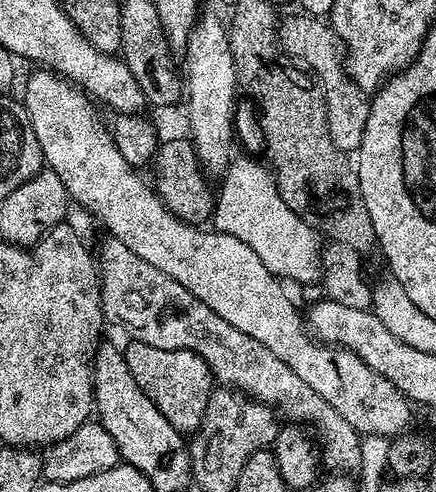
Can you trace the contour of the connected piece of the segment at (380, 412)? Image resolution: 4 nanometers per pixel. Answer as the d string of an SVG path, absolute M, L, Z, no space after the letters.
M37 69L25 83L23 102L31 117L31 129L35 129L35 137L39 137L44 166L55 172L59 181L63 181L70 200L76 206L78 203L86 207L109 230L108 234L112 238L123 241L123 245L147 261L147 265L155 265L155 269L179 281L183 289L219 313L227 325L235 325L235 329L247 333L247 337L255 337L259 345L267 345L267 349L271 349L271 353L283 361L283 365L291 368L305 384L311 385L311 389L315 389L315 393L319 393L319 397L323 397L323 401L327 401L327 405L331 405L331 409L335 409L335 413L339 413L339 417L343 417L359 433L374 431L377 435L397 437L412 428L409 426L413 423L415 407L408 396L391 381L387 381L387 377L375 373L375 369L371 369L371 365L364 363L355 353L322 343L314 337L303 322L302 312L301 315L297 312L296 305L281 288L282 280L269 272L267 265L259 261L257 254L246 243L239 241L239 237L216 229L202 229L192 223L184 223L168 211L163 201L157 198L156 190L148 182L145 184L137 176L140 174L135 168L123 161L123 153L119 153L110 128L101 124L93 108L94 100L76 83L69 82L52 70Z

